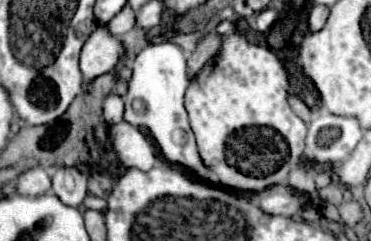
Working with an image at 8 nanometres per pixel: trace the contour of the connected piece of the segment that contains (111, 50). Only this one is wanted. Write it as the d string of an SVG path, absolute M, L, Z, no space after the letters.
M100 24L92 36L86 40L80 54L80 70L90 82L100 74L112 72L120 58L124 58L126 48L118 36L114 36L104 24Z

